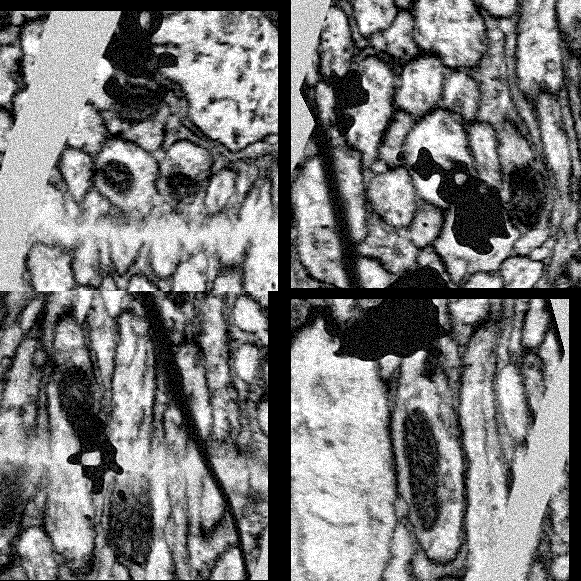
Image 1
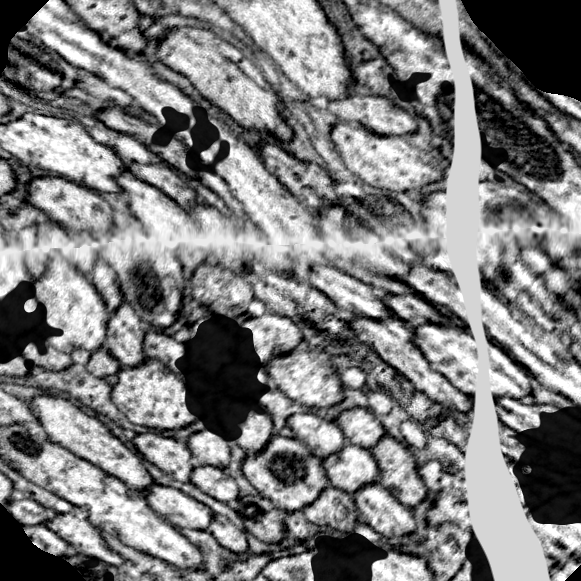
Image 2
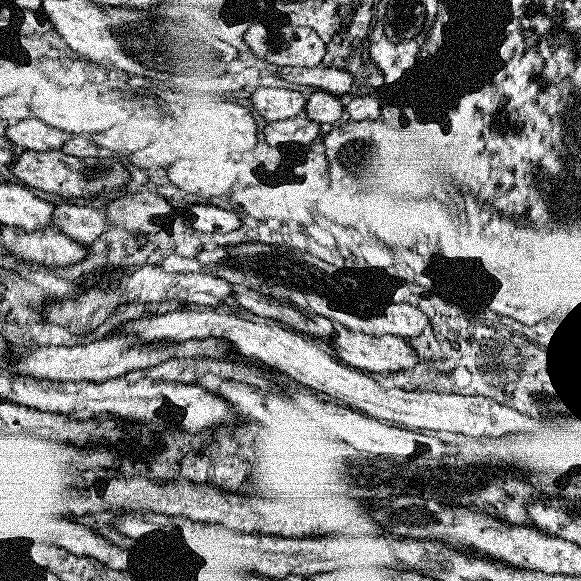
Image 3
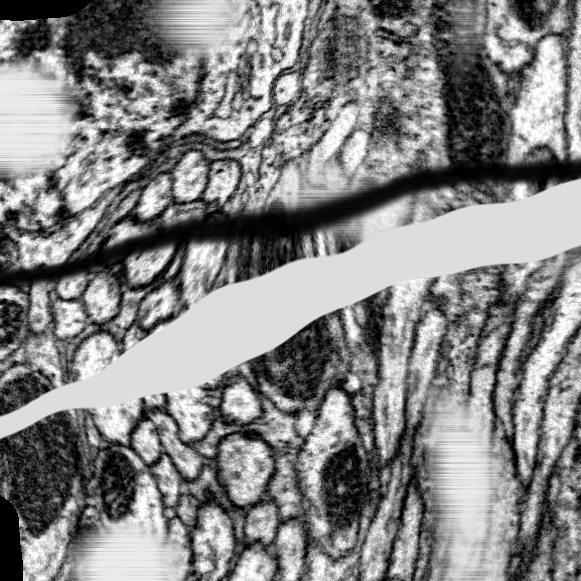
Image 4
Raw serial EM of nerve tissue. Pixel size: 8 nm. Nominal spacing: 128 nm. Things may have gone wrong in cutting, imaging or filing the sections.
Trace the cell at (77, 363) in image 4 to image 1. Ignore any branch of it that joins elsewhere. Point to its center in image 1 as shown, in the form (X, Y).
(447, 25)

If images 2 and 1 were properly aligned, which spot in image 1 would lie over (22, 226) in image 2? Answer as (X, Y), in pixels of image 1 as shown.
(402, 253)

